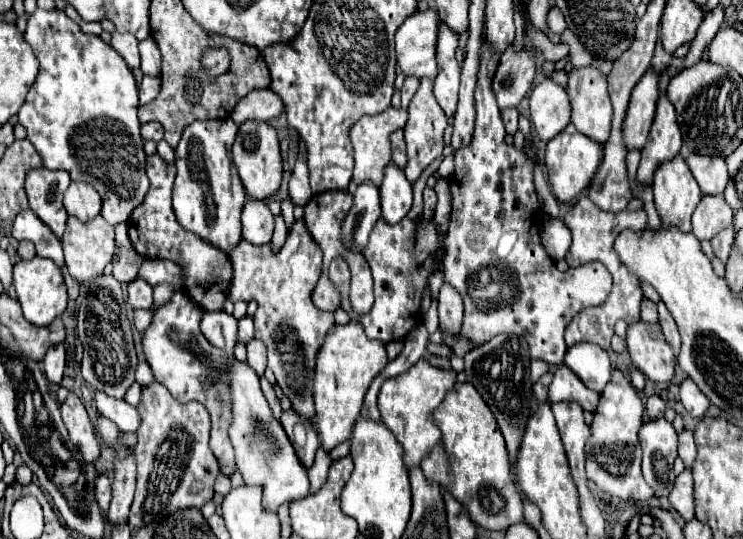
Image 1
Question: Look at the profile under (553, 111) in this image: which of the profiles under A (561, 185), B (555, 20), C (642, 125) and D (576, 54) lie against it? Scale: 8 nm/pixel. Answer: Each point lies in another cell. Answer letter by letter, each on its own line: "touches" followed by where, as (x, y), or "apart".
A: touches (556, 134)
B: apart
C: apart
D: apart

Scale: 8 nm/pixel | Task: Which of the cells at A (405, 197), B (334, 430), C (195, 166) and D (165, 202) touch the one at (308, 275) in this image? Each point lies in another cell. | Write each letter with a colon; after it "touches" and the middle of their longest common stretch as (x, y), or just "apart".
A: apart
B: touches (313, 372)
C: touches (235, 245)
D: touches (231, 274)

